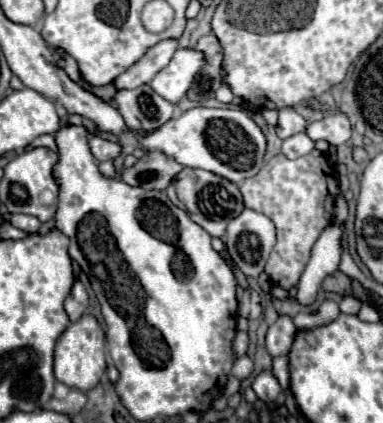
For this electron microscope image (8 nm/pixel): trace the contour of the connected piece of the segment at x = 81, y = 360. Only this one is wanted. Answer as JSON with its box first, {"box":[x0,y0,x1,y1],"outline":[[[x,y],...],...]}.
{"box":[55,314,107,390],"outline":[[[83,314],[77,322],[73,322],[59,338],[55,346],[55,378],[69,388],[77,390],[91,390],[97,386],[99,378],[107,370],[107,360],[105,360],[105,332],[101,324],[97,322],[95,316]]]}

